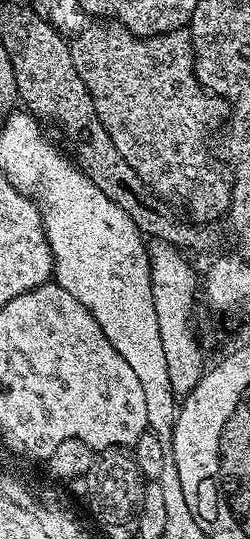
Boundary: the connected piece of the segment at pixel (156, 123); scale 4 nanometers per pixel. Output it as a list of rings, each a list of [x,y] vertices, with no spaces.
[[[93,20],[72,35],[69,51],[71,64],[75,64],[75,72],[79,72],[79,80],[87,84],[99,124],[107,128],[107,136],[111,136],[115,148],[119,148],[124,158],[141,158],[141,154],[149,154],[149,150],[137,150],[137,146],[141,146],[141,138],[193,138],[193,130],[212,135],[217,118],[224,119],[230,113],[224,98],[210,94],[199,84],[193,63],[193,41],[188,29],[140,38],[112,21]]]

